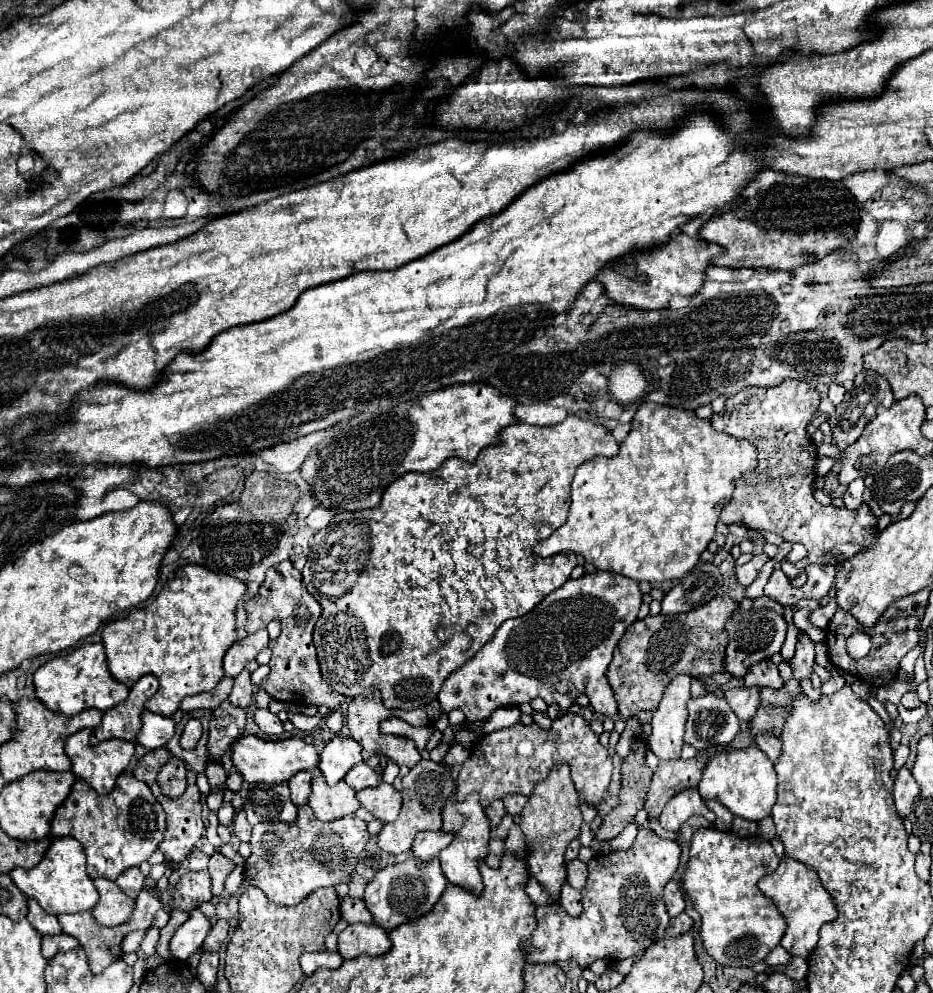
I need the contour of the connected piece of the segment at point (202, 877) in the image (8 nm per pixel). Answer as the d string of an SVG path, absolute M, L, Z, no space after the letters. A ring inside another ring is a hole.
M189 871L185 873L172 893L171 906L174 910L190 912L205 901L211 901L211 879L209 871Z

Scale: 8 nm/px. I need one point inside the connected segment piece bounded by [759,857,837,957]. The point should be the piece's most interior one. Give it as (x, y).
(794, 887)

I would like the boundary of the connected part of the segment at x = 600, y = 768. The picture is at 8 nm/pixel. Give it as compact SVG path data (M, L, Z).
M577 713L557 717L551 729L541 729L537 723L517 723L513 727L483 735L471 757L459 769L457 799L465 799L471 791L477 791L481 795L481 805L487 807L491 801L503 799L507 793L521 793L529 797L533 787L551 771L553 763L569 763L577 791L591 807L597 809L603 793L609 789L613 769L611 755L599 743L599 735L595 735L589 723Z

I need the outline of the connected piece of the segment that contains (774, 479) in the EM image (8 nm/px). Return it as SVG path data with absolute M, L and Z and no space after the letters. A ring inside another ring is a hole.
M785 379L781 385L769 387L769 389L757 389L757 387L745 387L737 395L729 397L725 401L725 409L721 413L715 413L711 417L711 425L717 431L729 433L737 439L747 439L749 443L755 445L757 449L757 467L751 473L741 475L741 479L735 481L735 491L731 501L725 505L725 509L719 515L719 521L729 525L729 523L743 523L749 529L765 529L781 535L785 541L799 541L807 549L807 557L795 565L783 567L785 575L789 579L795 579L799 573L805 571L805 565L809 563L835 563L833 559L827 559L827 553L831 551L833 545L837 543L861 543L865 549L873 545L877 539L871 535L871 527L877 525L877 517L869 511L867 505L861 505L857 511L849 511L847 507L833 507L832 505L819 505L813 497L813 479L815 479L815 463L817 463L817 447L815 443L807 437L807 425L813 417L813 413L819 407L819 393L809 387L805 381L797 379Z

